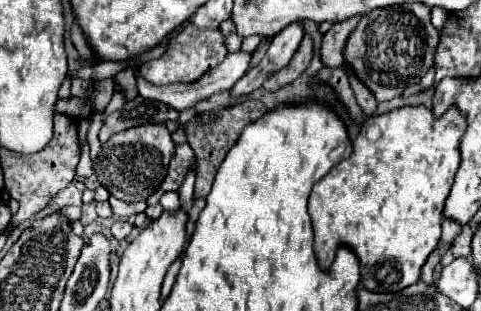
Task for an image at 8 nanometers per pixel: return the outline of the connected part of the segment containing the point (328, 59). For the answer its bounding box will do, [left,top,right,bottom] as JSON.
[322,16,362,66]

